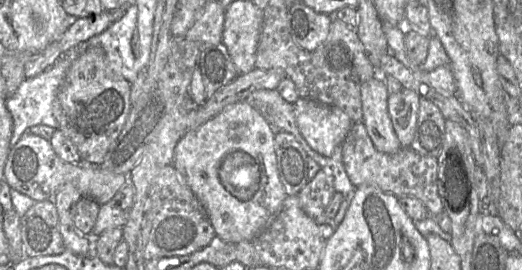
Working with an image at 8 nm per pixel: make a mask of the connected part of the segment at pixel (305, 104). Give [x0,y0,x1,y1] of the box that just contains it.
[294,97,353,157]

